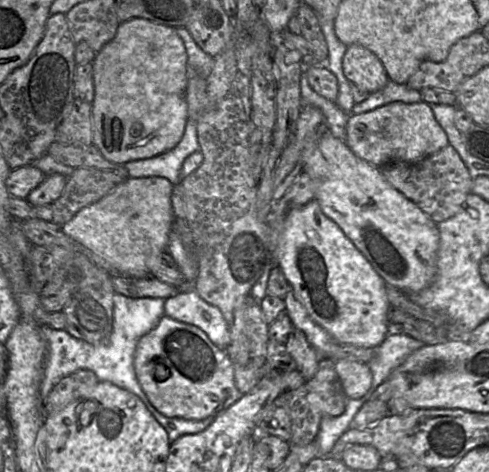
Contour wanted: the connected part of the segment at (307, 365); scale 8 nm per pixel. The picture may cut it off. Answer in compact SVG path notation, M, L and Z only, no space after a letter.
M292 330L285 347L296 362L297 371L306 381L313 379L318 372L320 358L314 348L308 342L305 334L298 330Z

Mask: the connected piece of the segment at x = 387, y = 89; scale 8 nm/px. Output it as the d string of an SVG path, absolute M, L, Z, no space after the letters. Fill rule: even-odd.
M388 80L382 89L369 94L360 103L355 103L350 114L362 114L393 102L417 103L420 101L423 100L419 91L407 87L406 84Z

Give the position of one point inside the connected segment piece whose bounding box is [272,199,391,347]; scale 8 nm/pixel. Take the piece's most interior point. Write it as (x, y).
(339, 288)

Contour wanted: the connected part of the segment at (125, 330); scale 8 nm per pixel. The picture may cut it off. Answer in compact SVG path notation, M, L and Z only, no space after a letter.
M115 293L113 297L112 332L108 341L101 345L92 345L76 339L65 329L56 330L49 326L40 326L48 348L43 378L40 384L40 396L43 403L53 386L63 377L78 370L90 370L97 376L99 381L110 382L139 397L153 417L166 430L170 443L184 435L198 434L206 430L215 417L208 417L199 421L166 417L151 405L136 379L134 355L138 340L157 325L164 315L164 303L165 299L163 298L129 298Z

